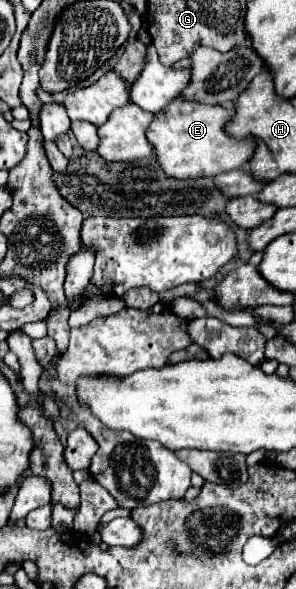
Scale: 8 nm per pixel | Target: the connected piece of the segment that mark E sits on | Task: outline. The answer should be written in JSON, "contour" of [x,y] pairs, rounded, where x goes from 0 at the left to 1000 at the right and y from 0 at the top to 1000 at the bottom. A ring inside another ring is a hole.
{"contour":[[[615,165],[574,171],[547,192],[520,195],[493,233],[520,250],[520,263],[561,301],[588,304],[669,304],[669,301],[723,301],[736,294],[764,294],[784,287],[831,284],[858,260],[858,239],[784,236],[757,212],[784,199],[791,185],[676,178],[662,171],[628,171]]]}

